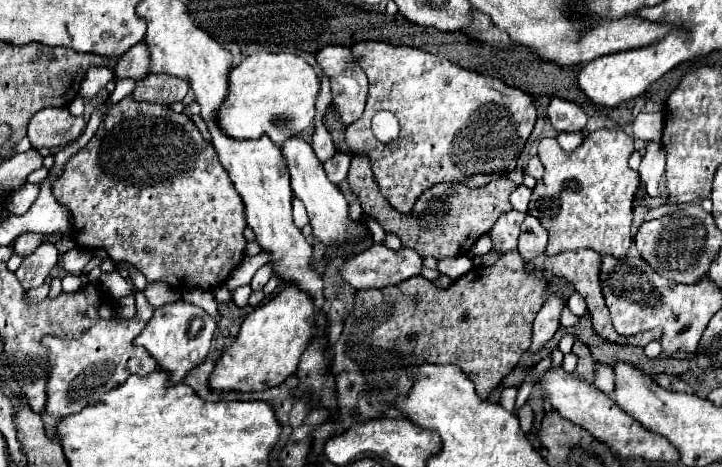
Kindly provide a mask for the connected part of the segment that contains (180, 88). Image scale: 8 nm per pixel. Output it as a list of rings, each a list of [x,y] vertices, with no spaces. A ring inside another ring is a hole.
[[[149,74],[143,80],[137,82],[133,90],[133,100],[141,102],[161,102],[161,104],[173,104],[181,102],[189,90],[189,84],[181,78],[167,76],[167,74]]]

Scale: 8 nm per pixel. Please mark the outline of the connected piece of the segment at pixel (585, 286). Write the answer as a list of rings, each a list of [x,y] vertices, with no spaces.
[[[575,250],[575,252],[561,252],[557,256],[551,256],[551,258],[545,258],[545,270],[549,270],[553,276],[557,278],[565,278],[569,284],[573,284],[573,288],[585,298],[587,302],[587,310],[589,310],[589,316],[591,316],[591,322],[593,322],[593,330],[599,338],[603,338],[605,342],[615,342],[615,344],[631,344],[631,346],[645,346],[647,342],[651,340],[659,340],[661,338],[661,330],[655,328],[655,330],[647,330],[647,332],[641,332],[637,336],[619,336],[611,324],[611,318],[609,318],[609,310],[605,306],[605,300],[603,300],[603,294],[601,294],[601,284],[599,284],[599,264],[601,264],[601,258],[595,250]]]

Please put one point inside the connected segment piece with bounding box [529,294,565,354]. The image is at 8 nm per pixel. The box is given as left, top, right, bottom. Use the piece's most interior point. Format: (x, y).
(546, 323)

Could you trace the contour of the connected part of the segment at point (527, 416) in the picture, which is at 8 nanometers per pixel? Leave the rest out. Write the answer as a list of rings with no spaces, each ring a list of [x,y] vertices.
[[[525,404],[525,406],[521,408],[521,412],[519,412],[517,416],[519,416],[519,422],[521,422],[521,428],[523,428],[525,432],[529,432],[529,430],[533,428],[533,420],[535,420],[535,414],[533,414],[531,406],[529,406],[529,404]]]

